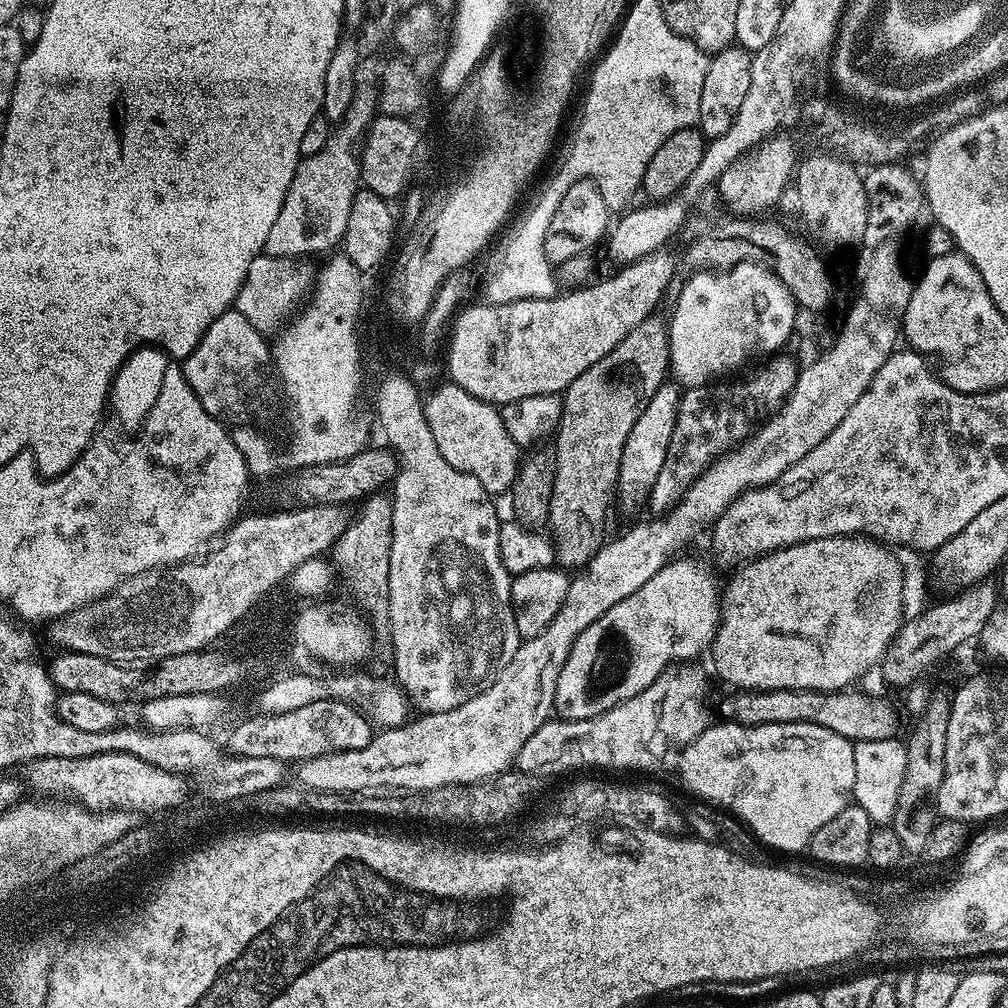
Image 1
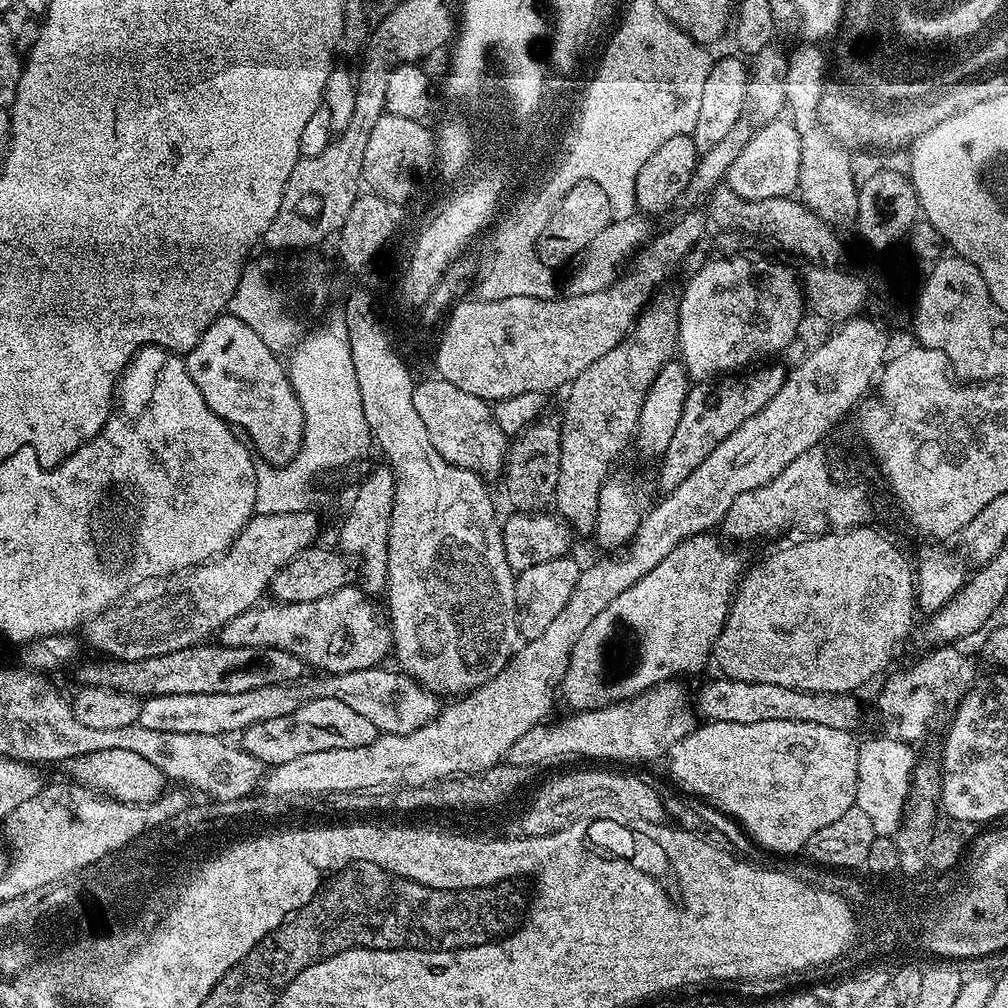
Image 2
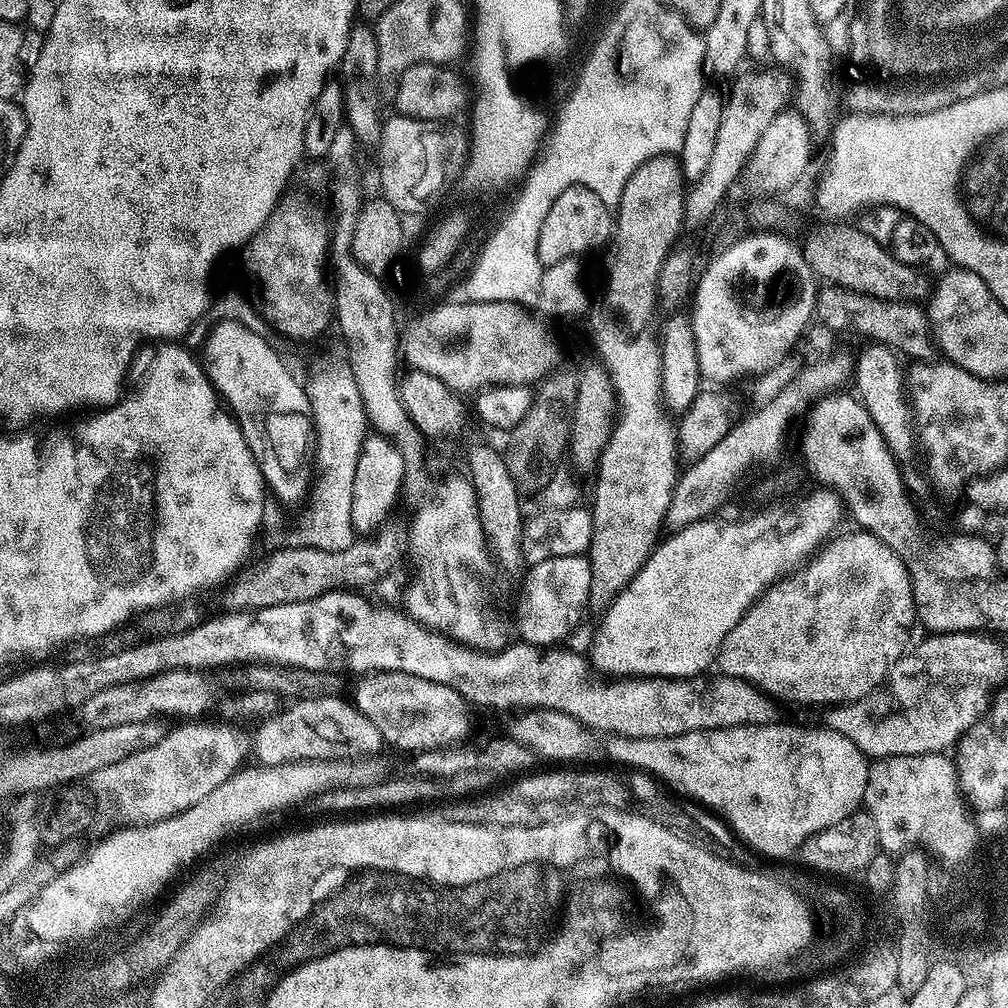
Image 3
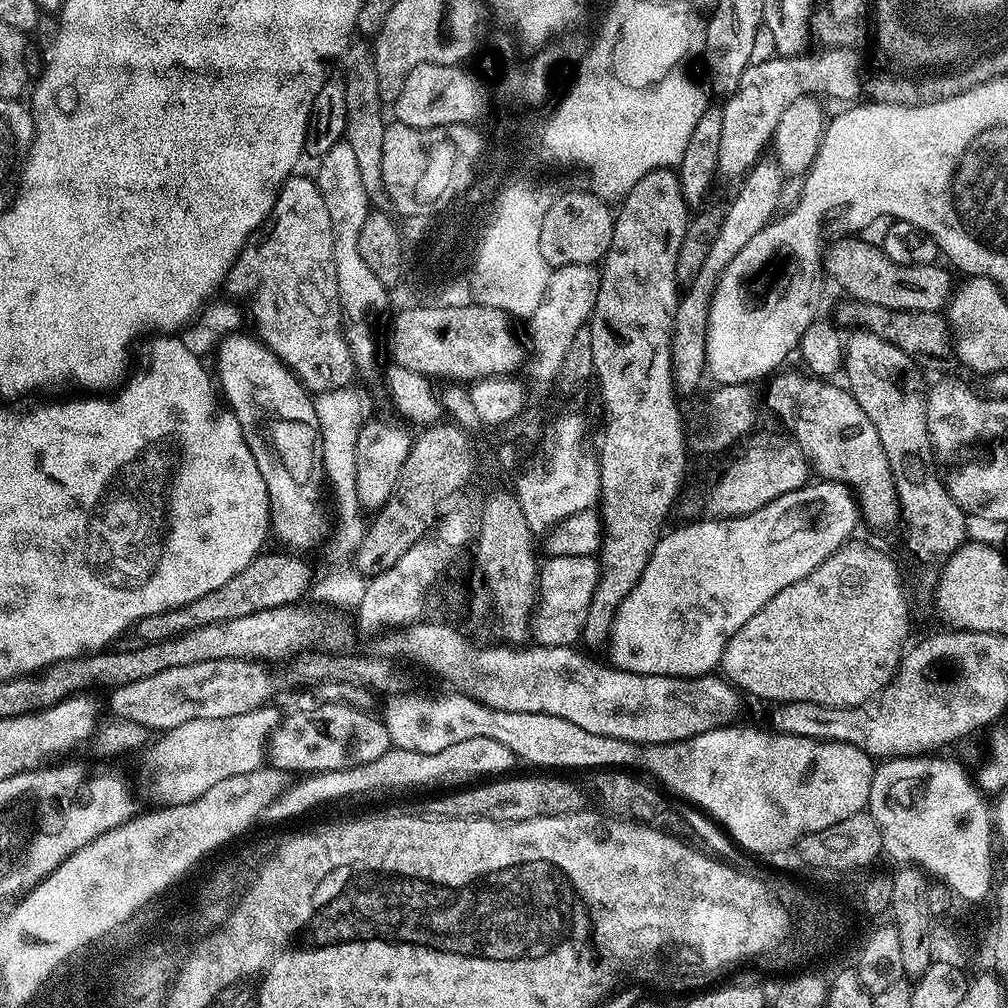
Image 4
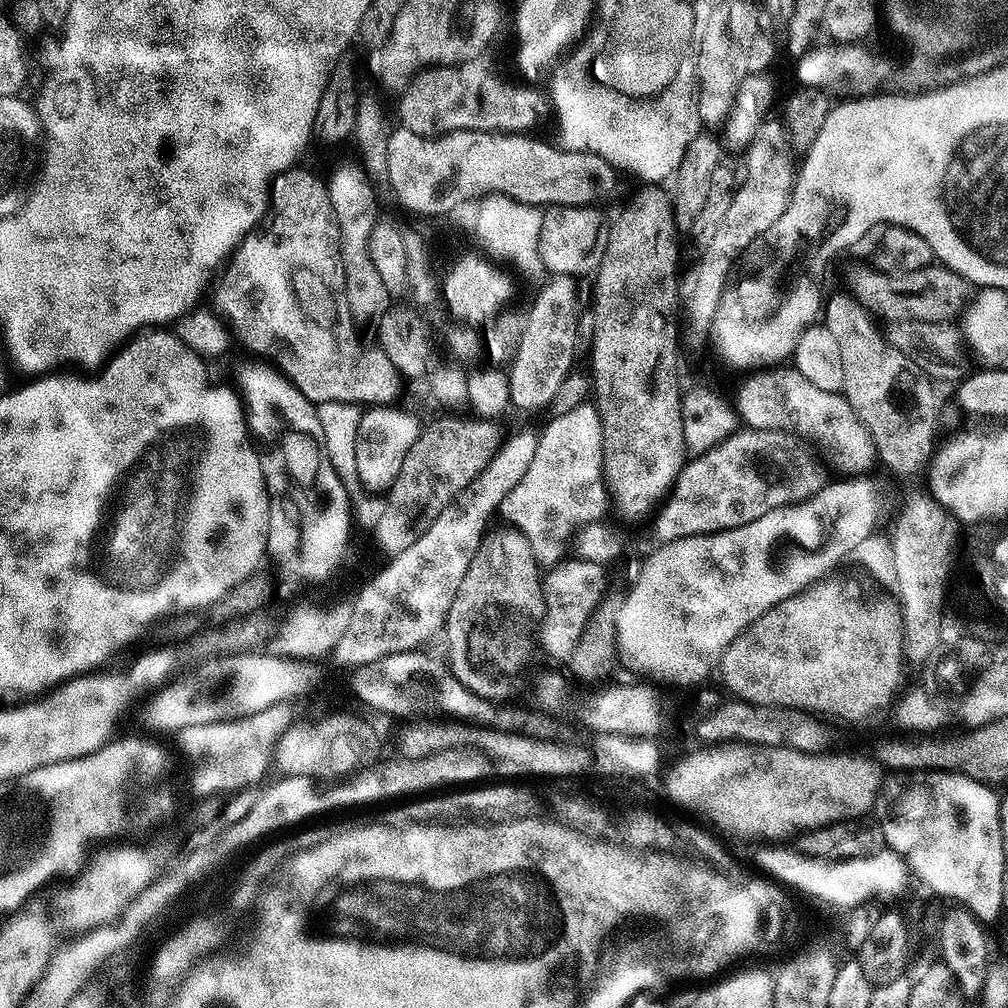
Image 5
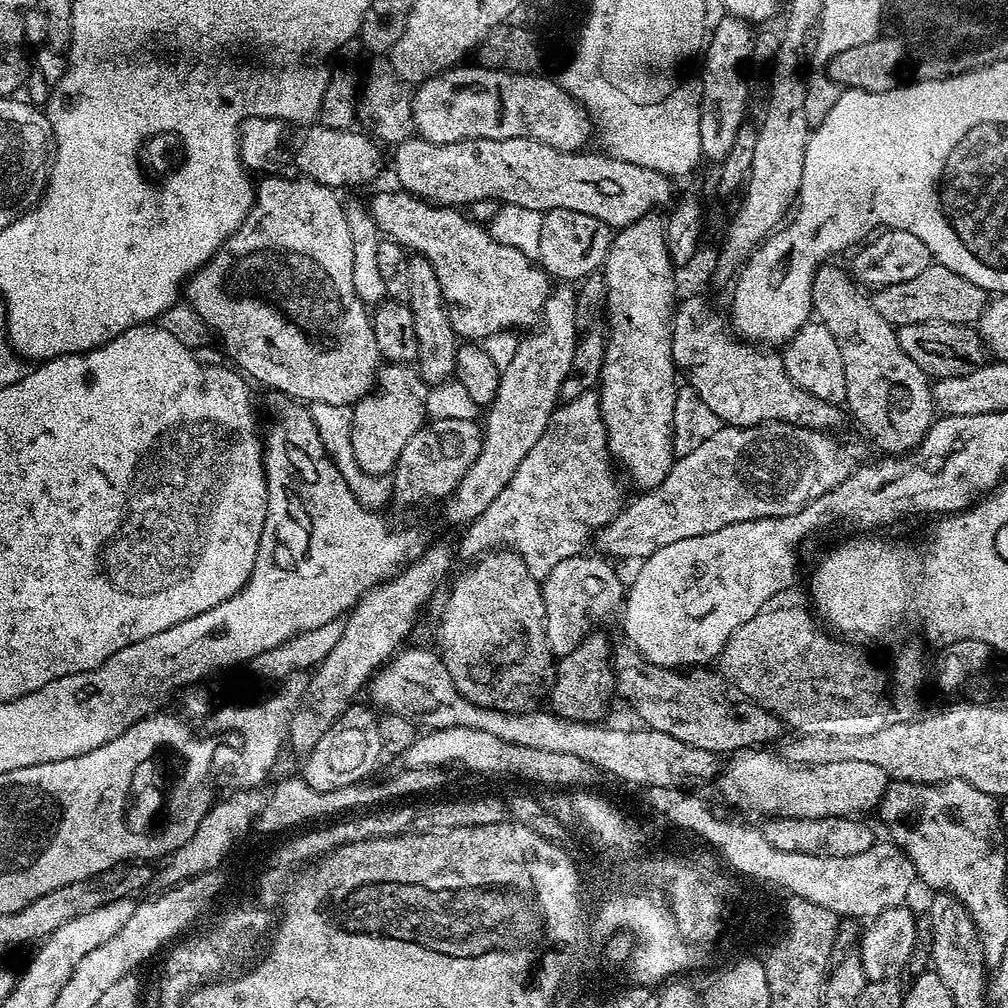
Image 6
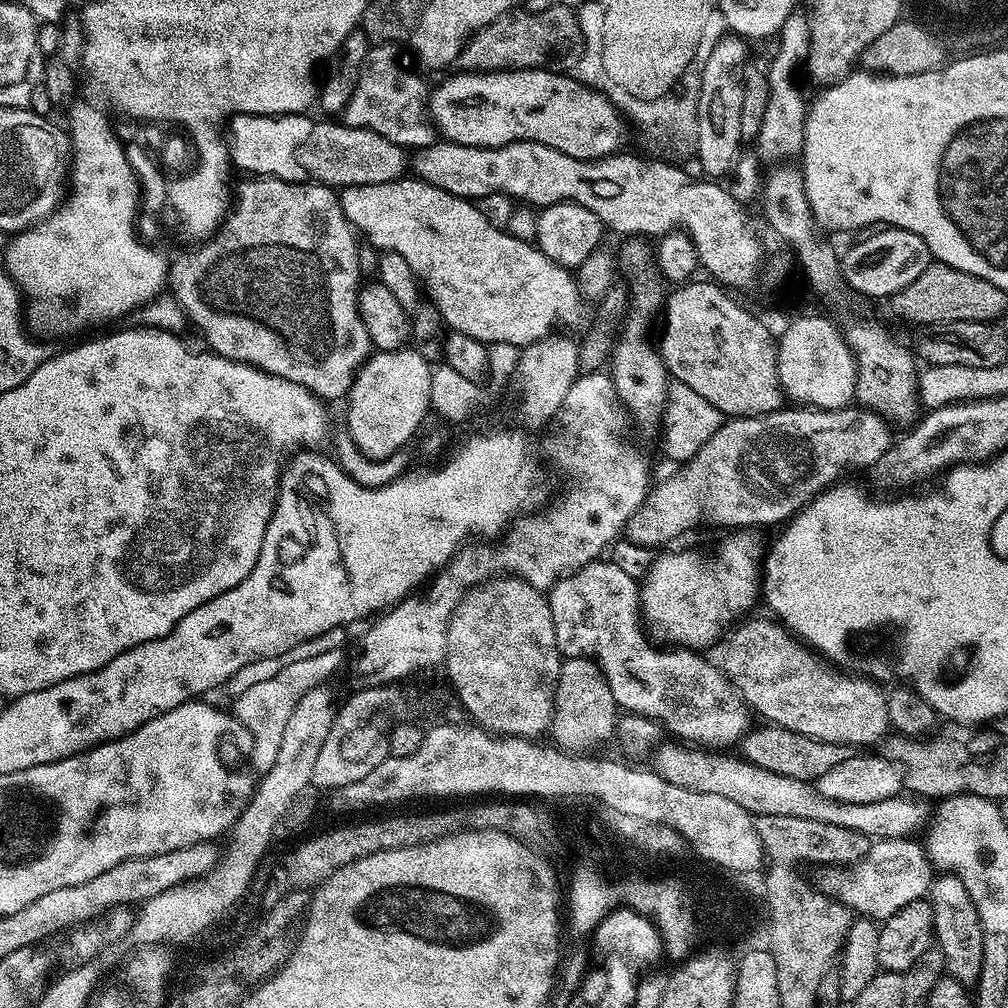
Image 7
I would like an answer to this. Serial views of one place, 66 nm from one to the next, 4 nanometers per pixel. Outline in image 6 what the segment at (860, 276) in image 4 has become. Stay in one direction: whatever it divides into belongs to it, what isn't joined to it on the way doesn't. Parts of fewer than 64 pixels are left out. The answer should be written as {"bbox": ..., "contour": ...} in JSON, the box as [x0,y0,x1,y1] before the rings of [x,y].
{"bbox":[871,262,990,325],"contour":[[[932,262],[920,274],[897,284],[877,287],[871,297],[872,305],[893,325],[913,324],[914,322],[954,322],[973,325],[980,319],[980,312],[987,306],[990,296],[982,286],[946,270],[946,266]]]}

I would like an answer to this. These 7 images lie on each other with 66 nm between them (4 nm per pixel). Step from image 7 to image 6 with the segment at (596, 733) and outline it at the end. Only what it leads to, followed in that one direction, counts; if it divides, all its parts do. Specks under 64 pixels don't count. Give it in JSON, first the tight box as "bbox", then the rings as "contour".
{"bbox":[550,630,614,722],"contour":[[[593,630],[572,653],[559,657],[554,683],[550,688],[550,708],[562,720],[596,722],[607,710],[612,692],[614,696],[614,664],[608,661],[608,640],[600,630]]]}

